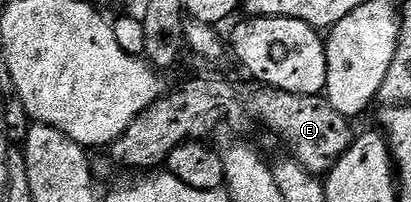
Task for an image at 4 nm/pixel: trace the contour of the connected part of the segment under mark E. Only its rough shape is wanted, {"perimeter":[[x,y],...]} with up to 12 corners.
{"perimeter":[[192,79],[111,143],[140,173],[224,118],[269,127],[317,177],[354,138],[319,95]]}

